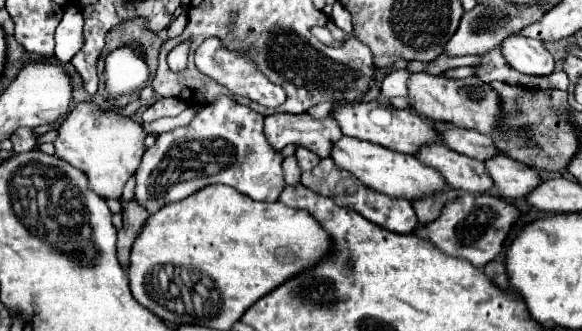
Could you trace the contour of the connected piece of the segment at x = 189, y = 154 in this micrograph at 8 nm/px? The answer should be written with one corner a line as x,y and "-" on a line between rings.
222,94
214,104
204,106
188,126
160,134
156,144
144,152
136,170
136,198
148,214
156,214
162,206
204,186
228,184
252,200
276,202
286,186
282,160
284,156
266,142
264,116

